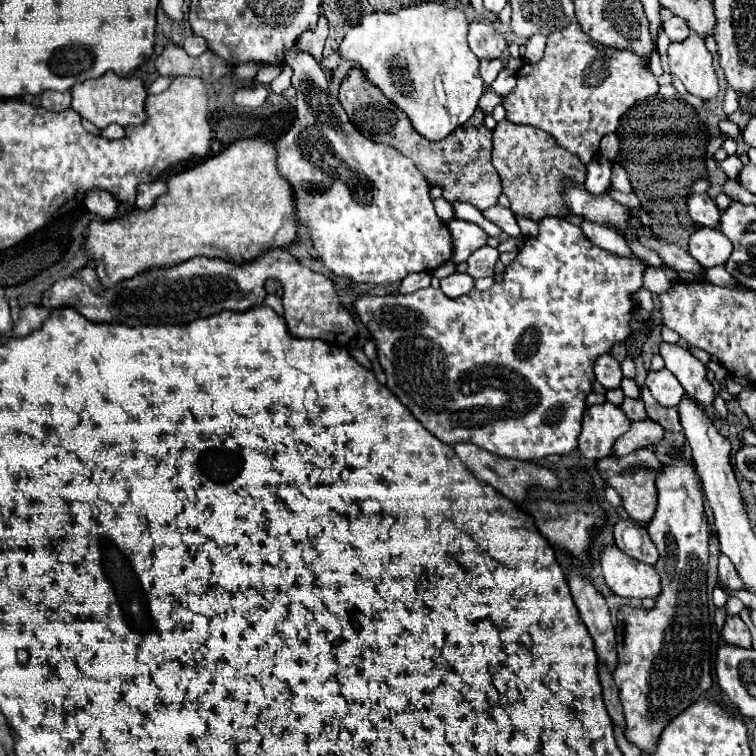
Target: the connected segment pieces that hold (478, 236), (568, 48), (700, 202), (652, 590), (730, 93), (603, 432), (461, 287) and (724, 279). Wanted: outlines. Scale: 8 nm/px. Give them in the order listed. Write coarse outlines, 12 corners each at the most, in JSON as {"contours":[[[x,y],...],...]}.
{"contours":[[[454,218],[452,262],[466,262],[486,246],[488,236],[476,224]],[[572,22],[502,100],[588,164],[658,94],[638,54]],[[708,194],[688,196],[694,224],[716,228],[720,210]],[[608,546],[606,584],[624,598],[658,598],[656,568]],[[728,86],[723,109],[729,117],[738,109],[737,94]],[[604,402],[584,412],[578,450],[584,458],[610,456],[628,432],[622,408]],[[450,274],[440,280],[448,298],[458,298],[474,288],[468,274]],[[724,266],[708,268],[706,280],[716,286],[738,286]]]}

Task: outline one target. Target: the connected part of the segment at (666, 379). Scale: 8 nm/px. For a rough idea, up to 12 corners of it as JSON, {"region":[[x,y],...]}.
{"region":[[650,370],[646,386],[662,406],[678,406],[684,388],[670,370]]}

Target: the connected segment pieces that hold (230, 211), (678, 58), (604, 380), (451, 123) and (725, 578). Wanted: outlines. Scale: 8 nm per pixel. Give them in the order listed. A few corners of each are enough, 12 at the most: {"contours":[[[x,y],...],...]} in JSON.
{"contours":[[[262,138],[86,232],[102,286],[194,256],[296,244],[292,186]],[[696,32],[670,42],[668,66],[692,96],[716,98],[712,54]],[[610,354],[594,364],[606,390],[620,388],[622,370]],[[462,8],[364,14],[338,52],[440,142],[484,92]],[[720,554],[718,582],[726,590],[742,590],[730,558]]]}

